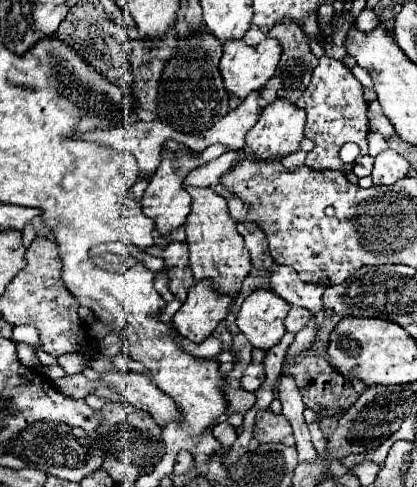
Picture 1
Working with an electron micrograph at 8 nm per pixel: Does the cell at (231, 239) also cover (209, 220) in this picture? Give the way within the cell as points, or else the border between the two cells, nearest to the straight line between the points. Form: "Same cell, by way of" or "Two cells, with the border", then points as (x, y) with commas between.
Same cell, by way of (218, 231)

